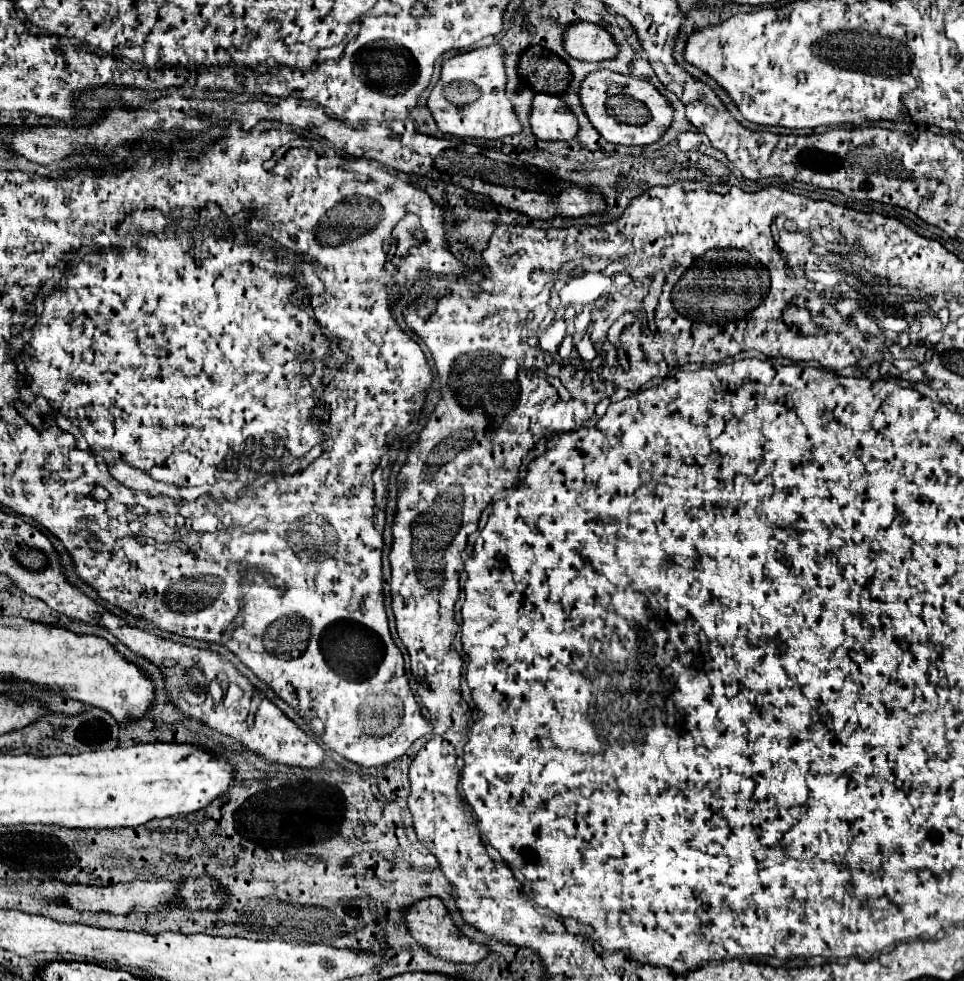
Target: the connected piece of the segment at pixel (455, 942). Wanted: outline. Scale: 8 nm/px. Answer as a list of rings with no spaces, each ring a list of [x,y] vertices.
[[[427,897],[415,905],[409,907],[409,911],[405,913],[407,919],[407,927],[411,931],[411,935],[425,947],[429,947],[431,953],[437,953],[437,957],[453,961],[453,963],[477,963],[481,959],[485,959],[489,955],[489,949],[481,943],[473,943],[467,937],[463,937],[459,933],[459,929],[455,927],[449,909],[445,907],[441,897]]]

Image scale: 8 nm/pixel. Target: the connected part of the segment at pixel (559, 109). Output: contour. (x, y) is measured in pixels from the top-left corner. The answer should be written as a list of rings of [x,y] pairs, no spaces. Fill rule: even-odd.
[[[537,93],[531,107],[531,131],[543,141],[563,141],[577,133],[577,119],[559,97]]]

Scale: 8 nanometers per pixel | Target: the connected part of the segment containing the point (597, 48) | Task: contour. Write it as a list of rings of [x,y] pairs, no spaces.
[[[589,21],[571,23],[563,35],[563,47],[579,61],[603,61],[617,53],[613,37],[601,25]]]

